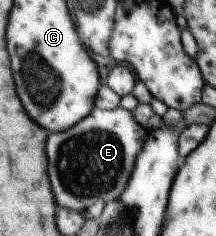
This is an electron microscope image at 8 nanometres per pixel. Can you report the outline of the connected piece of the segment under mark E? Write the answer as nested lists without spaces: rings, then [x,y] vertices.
[[[95,106],[92,114],[89,114],[83,121],[80,121],[78,125],[71,126],[67,132],[59,132],[59,134],[51,134],[51,142],[47,142],[47,154],[51,154],[51,186],[55,186],[55,198],[59,198],[59,206],[63,208],[71,208],[71,210],[77,210],[81,215],[85,216],[85,219],[98,220],[102,217],[103,210],[112,201],[118,201],[122,197],[122,193],[125,191],[131,174],[134,173],[135,162],[138,161],[138,155],[145,149],[147,141],[148,131],[143,129],[132,116],[132,112],[129,112],[122,107],[115,108],[114,110],[100,110]]]

